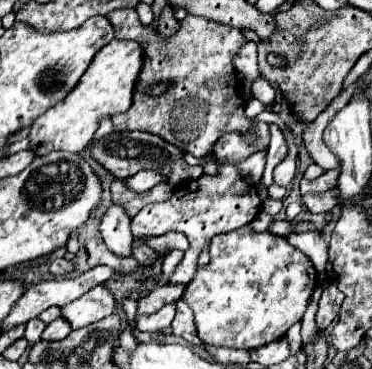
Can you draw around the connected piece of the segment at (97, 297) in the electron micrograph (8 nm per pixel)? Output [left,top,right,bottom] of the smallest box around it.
[61,284,117,330]

